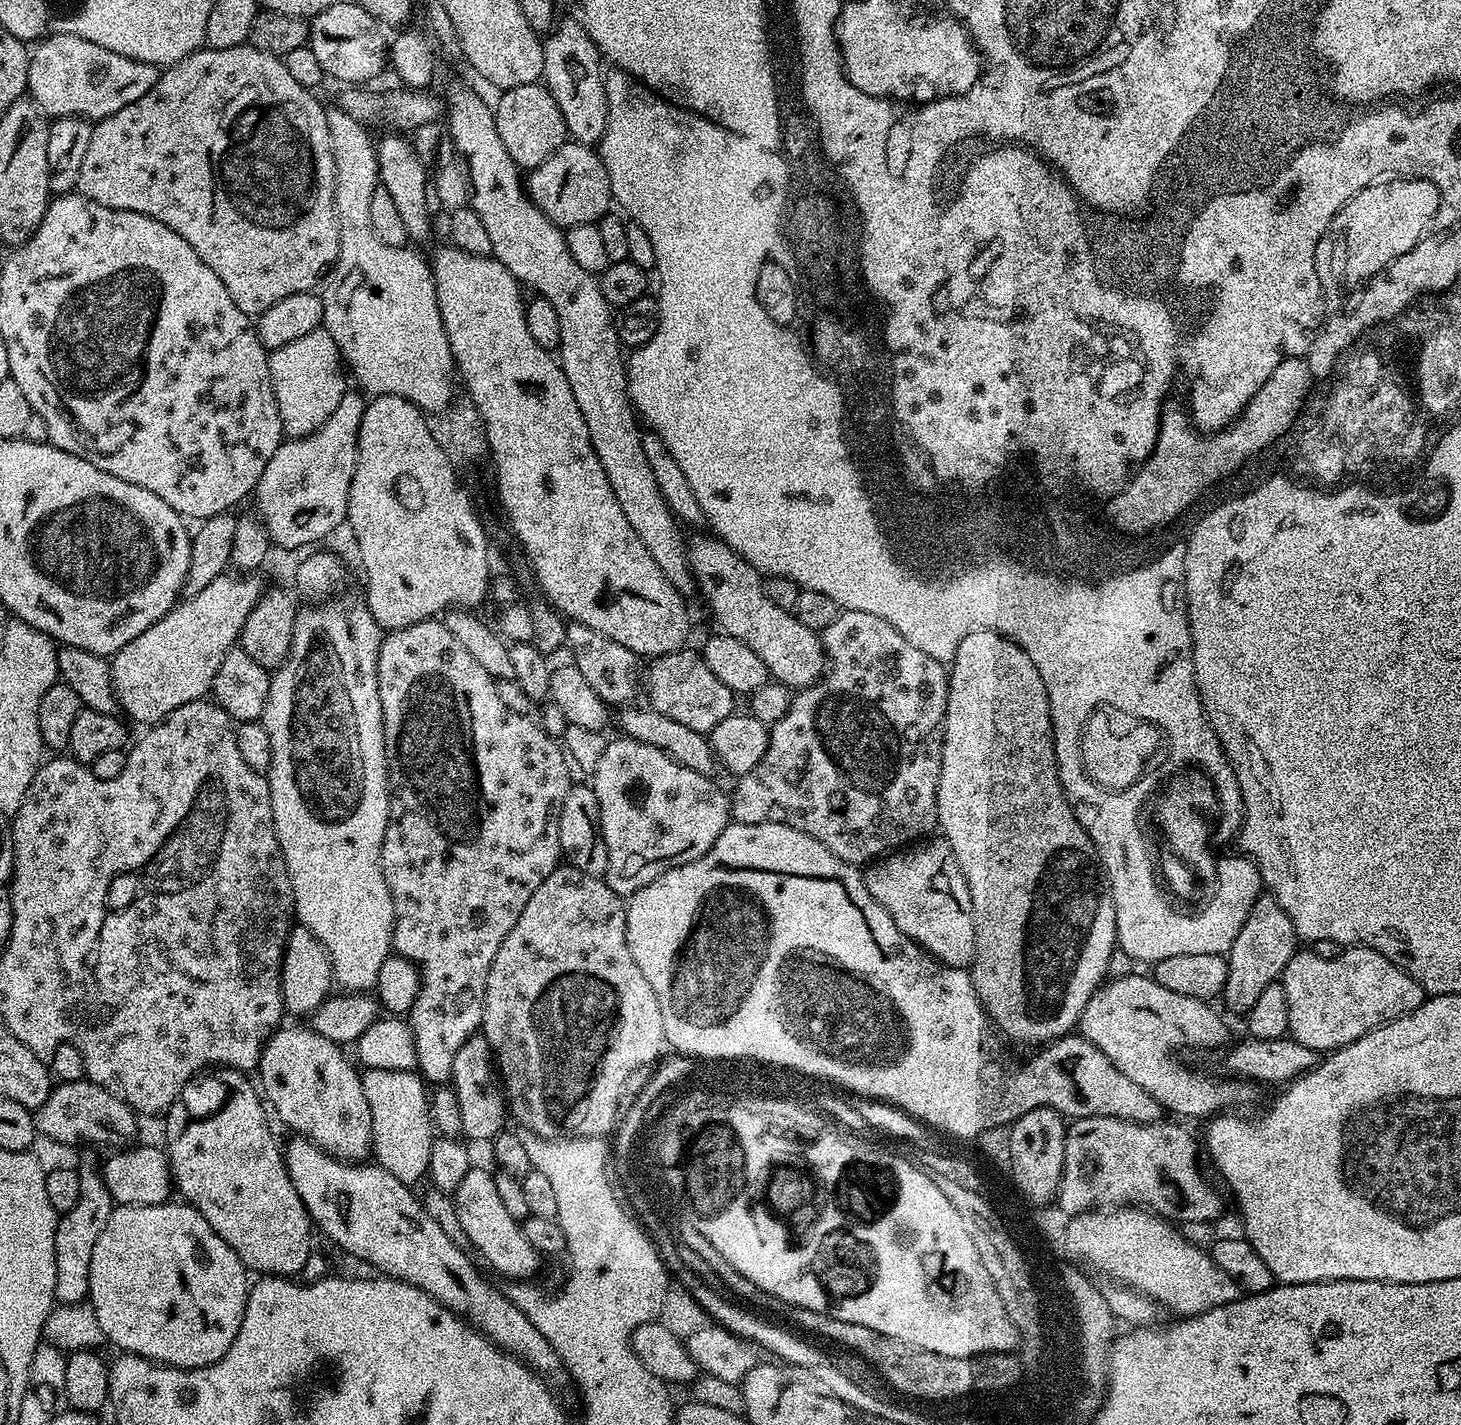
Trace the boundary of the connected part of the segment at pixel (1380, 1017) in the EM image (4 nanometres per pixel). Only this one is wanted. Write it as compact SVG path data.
M1345 947L1340 958L1323 959L1311 950L1298 950L1284 968L1282 983L1290 1010L1288 1036L1317 1054L1345 1048L1368 1032L1418 1010L1426 993L1410 974L1373 948Z

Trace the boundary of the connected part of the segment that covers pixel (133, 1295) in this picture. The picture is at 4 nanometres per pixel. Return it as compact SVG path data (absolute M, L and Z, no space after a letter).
M187 1202L172 1204L122 1204L113 1207L102 1234L98 1234L98 1242L94 1245L94 1254L90 1254L90 1290L88 1300L97 1315L98 1323L102 1326L102 1334L109 1345L120 1348L121 1353L129 1356L141 1356L147 1360L154 1360L157 1364L167 1364L170 1368L209 1368L211 1364L217 1364L230 1350L234 1338L240 1333L240 1327L244 1321L244 1311L248 1301L248 1289L250 1287L249 1269L245 1268L243 1262L222 1242L222 1238L202 1218L202 1214Z

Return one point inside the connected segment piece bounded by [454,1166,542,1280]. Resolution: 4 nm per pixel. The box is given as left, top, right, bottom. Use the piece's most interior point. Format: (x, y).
(501, 1240)

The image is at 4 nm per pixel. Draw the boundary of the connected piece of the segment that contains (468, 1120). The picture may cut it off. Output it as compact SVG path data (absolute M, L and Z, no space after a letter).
M483 1035L471 1036L462 1044L454 1058L451 1083L459 1098L459 1109L462 1110L463 1135L467 1139L485 1142L495 1139L497 1133L505 1127L508 1107L503 1083L494 1065L492 1047L484 1040Z

